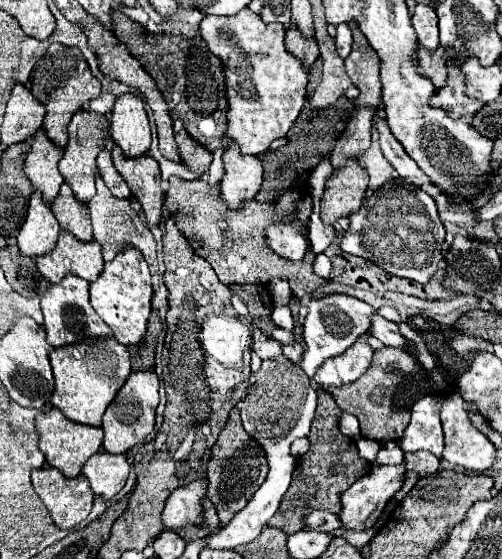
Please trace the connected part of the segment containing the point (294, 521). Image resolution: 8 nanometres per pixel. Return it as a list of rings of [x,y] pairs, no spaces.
[[[317,388],[317,410],[311,424],[309,440],[311,448],[307,454],[299,456],[297,468],[291,480],[289,490],[285,492],[279,512],[269,520],[269,526],[283,530],[285,534],[295,534],[305,528],[305,516],[313,510],[329,510],[339,514],[341,512],[341,494],[347,490],[355,480],[365,476],[371,470],[371,464],[359,458],[357,446],[351,438],[343,436],[339,430],[339,416],[341,408],[333,400],[329,392],[323,388]]]

